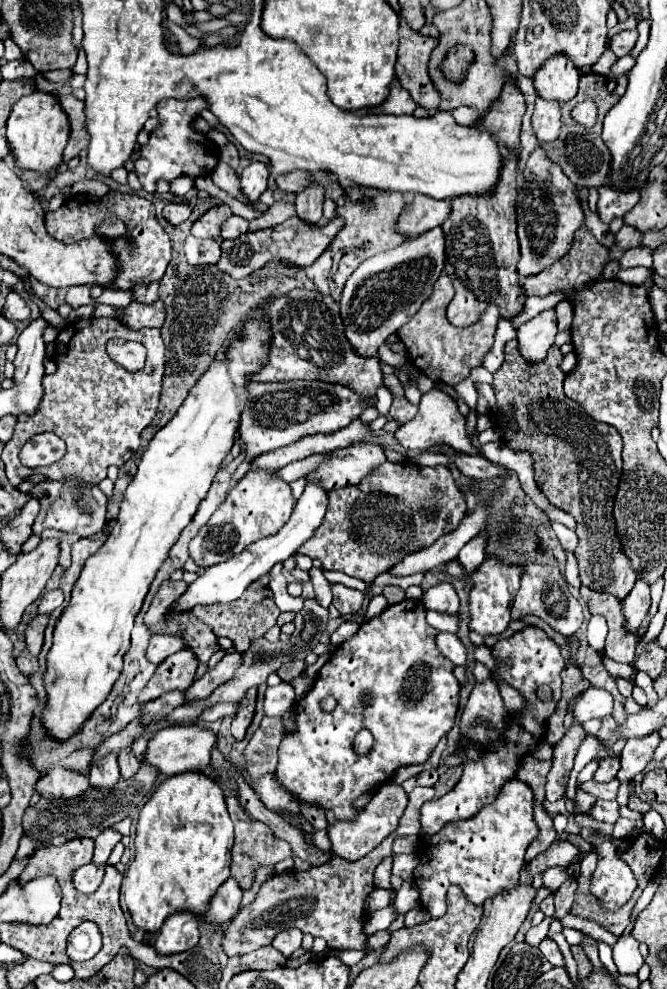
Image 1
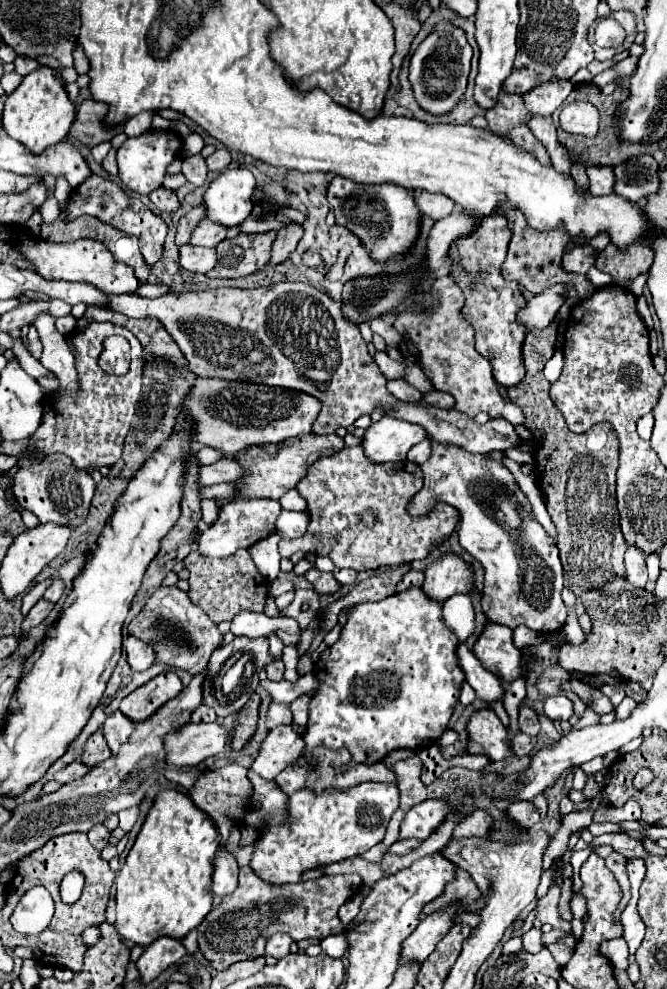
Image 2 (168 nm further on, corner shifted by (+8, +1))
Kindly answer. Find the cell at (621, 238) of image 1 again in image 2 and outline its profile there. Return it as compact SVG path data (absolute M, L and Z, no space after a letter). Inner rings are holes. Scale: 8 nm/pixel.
M576 246L562 258L562 268L566 272L586 272L596 262L596 252L592 246Z

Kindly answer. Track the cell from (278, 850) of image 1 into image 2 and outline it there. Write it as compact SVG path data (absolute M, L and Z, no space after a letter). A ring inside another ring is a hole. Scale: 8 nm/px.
M226 764L226 766L216 768L216 770L206 770L202 776L198 776L198 780L194 782L194 786L188 792L194 806L198 806L202 812L206 812L210 816L210 820L214 822L216 830L220 832L222 840L228 838L228 832L232 830L232 826L242 824L244 808L250 806L248 792L252 790L252 784L246 778L246 772L248 770L238 766L238 764Z

